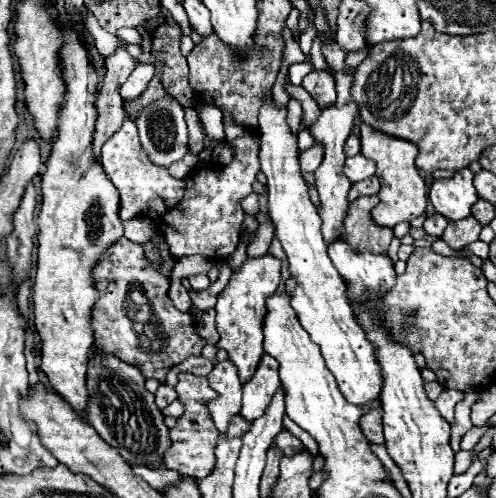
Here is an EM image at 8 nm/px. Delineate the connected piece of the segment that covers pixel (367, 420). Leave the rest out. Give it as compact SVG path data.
M376 410L376 414L368 412L366 416L362 416L360 420L360 428L364 432L364 436L374 442L374 444L384 444L384 436L382 436L382 412Z

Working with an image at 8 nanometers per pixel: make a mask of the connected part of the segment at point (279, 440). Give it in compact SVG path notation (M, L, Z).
M282 430L276 438L274 438L274 446L278 448L278 450L282 450L284 454L294 454L294 452L298 452L298 450L302 450L302 442L296 438L296 436L292 436L288 430Z

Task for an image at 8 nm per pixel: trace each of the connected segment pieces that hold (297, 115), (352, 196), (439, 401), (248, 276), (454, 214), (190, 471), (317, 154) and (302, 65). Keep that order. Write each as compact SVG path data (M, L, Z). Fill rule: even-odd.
M293 98L287 104L287 123L294 135L298 135L300 122L302 118L302 108L297 100Z
M372 176L372 178L364 180L364 182L356 182L356 184L352 184L352 188L350 188L348 200L352 202L352 200L356 200L356 198L361 195L369 196L377 194L378 188L380 188L380 182L378 182L378 178L376 178L376 176Z
M442 390L442 394L434 400L434 406L438 408L438 412L448 412L448 422L454 420L454 406L456 402L462 400L462 394L458 390Z
M272 254L258 256L258 258L248 258L240 268L232 272L230 282L226 288L218 294L216 302L216 328L220 332L218 348L224 348L228 352L228 358L236 364L238 376L242 382L246 382L262 356L262 324L266 316L266 300L276 292L278 284L282 282L282 260L278 260Z
M462 168L452 178L434 180L430 188L430 202L436 212L452 222L470 216L470 210L478 200L478 190L474 188L472 178L474 174L468 168Z
M180 372L178 384L174 388L178 392L178 400L184 404L184 414L178 418L176 426L170 430L172 448L164 454L164 466L170 470L178 470L184 476L202 480L210 472L214 472L214 448L218 444L220 432L214 426L214 420L206 408L206 402L218 394L210 388L206 376L196 376L192 372Z
M314 144L300 154L300 168L306 182L314 184L314 170L322 164L322 144Z
M300 62L294 63L290 66L290 70L288 70L288 78L290 78L290 82L292 84L296 84L296 86L300 86L300 82L302 82L302 78L306 76L313 70L312 63L310 62Z

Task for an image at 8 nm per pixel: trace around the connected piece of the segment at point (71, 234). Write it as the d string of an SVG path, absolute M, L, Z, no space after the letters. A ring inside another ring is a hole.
M76 30L72 36L64 32L64 46L62 46L62 68L64 68L64 84L66 84L66 102L60 112L58 120L58 138L52 146L52 154L48 160L48 168L42 176L42 210L38 214L38 270L32 286L32 300L34 300L34 326L42 338L42 372L48 376L52 388L76 410L84 412L88 402L86 392L86 364L94 346L92 326L90 326L90 312L98 298L92 280L92 266L98 262L102 252L114 244L122 234L122 222L118 218L118 190L108 180L100 164L96 164L92 156L92 136L94 136L94 122L96 122L96 84L98 72L88 60L88 52L80 42Z

